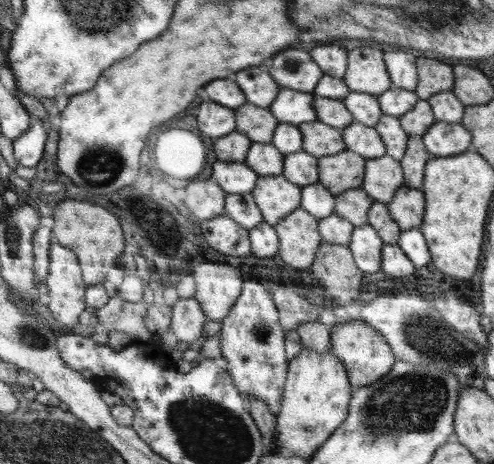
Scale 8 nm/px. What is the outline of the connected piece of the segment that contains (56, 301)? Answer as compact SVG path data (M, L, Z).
M54 241L49 249L49 274L45 283L48 296L45 302L56 323L64 331L78 323L78 315L86 309L84 285L80 275L78 255L67 246Z

